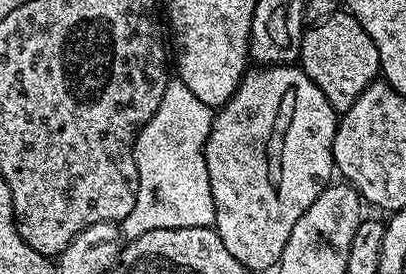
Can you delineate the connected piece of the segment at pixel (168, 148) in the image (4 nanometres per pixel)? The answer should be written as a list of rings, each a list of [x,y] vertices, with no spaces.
[[[177,79],[167,80],[164,99],[156,115],[134,140],[138,172],[136,203],[120,222],[123,238],[144,235],[144,231],[176,227],[211,227],[214,223],[212,183],[208,183],[206,140],[212,131],[215,110],[200,103],[188,87]]]

